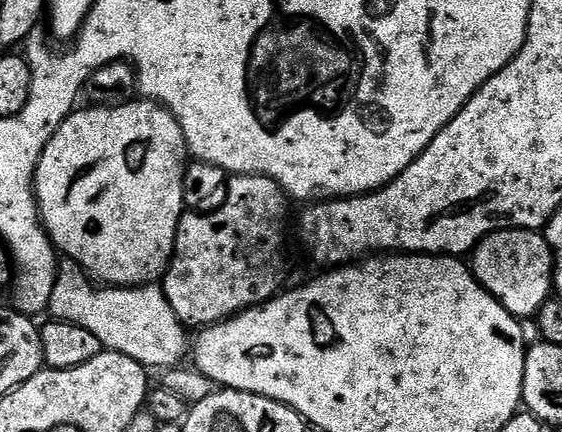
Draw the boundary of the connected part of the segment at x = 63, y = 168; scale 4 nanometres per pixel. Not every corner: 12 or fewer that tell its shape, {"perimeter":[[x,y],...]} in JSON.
{"perimeter":[[150,99],[76,108],[35,168],[56,250],[158,282],[187,140]]}

